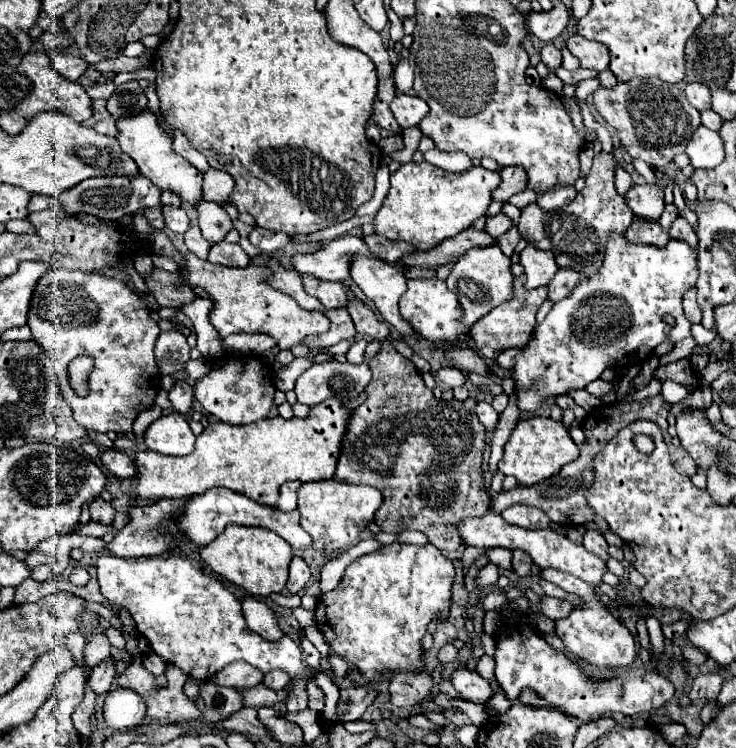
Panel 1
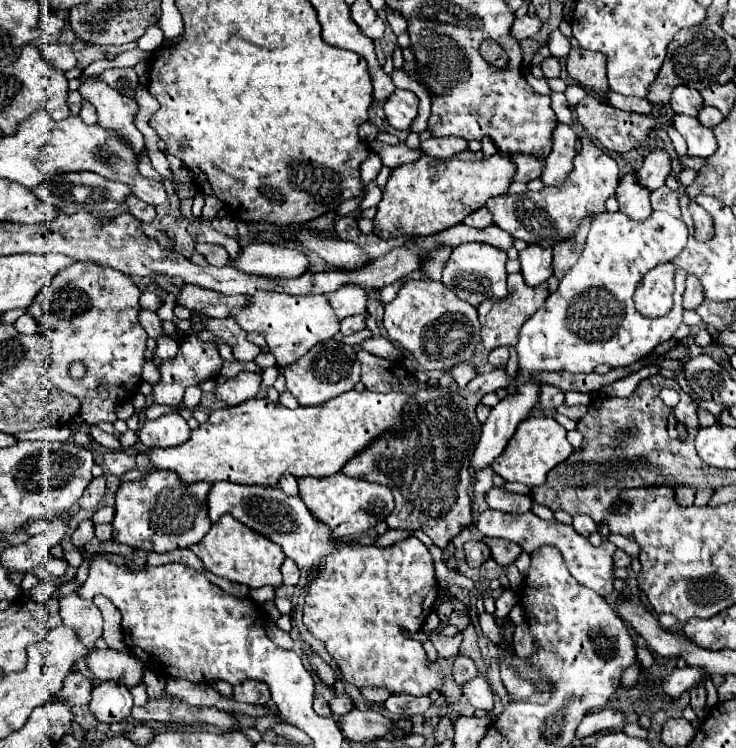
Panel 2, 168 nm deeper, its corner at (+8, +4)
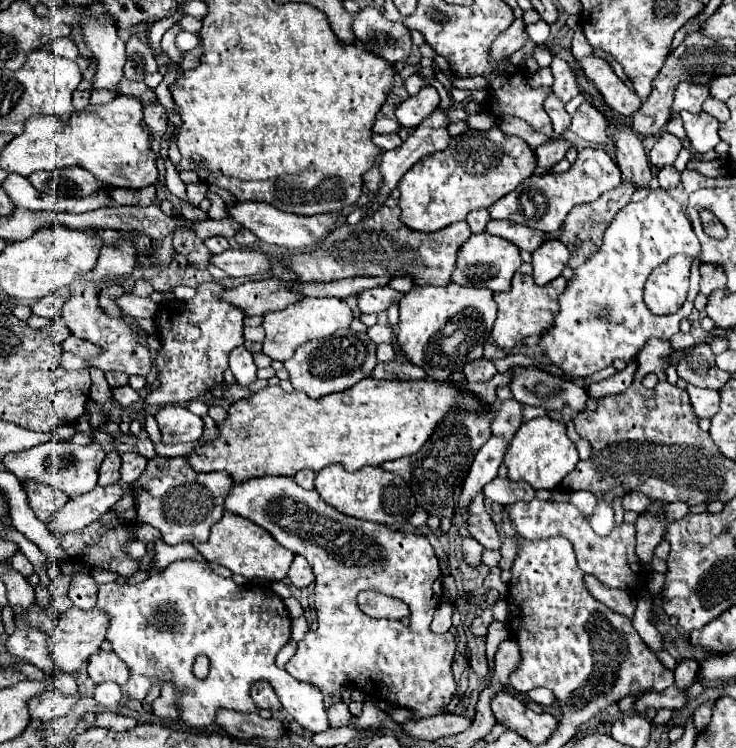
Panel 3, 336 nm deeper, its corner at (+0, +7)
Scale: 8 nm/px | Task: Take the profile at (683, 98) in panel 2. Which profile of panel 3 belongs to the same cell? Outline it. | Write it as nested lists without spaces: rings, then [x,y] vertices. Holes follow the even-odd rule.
[[[682,81],[676,89],[676,97],[674,97],[674,113],[680,111],[690,111],[690,113],[700,113],[702,111],[702,103],[708,97],[708,87],[706,85],[696,85],[690,81]]]

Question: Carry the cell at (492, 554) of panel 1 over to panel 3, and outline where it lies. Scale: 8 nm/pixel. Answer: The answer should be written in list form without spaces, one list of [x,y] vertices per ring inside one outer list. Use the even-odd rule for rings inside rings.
[[[472,537],[462,539],[462,557],[470,567],[478,567],[480,565],[480,557],[482,557],[484,547],[478,545],[478,541],[474,541]]]

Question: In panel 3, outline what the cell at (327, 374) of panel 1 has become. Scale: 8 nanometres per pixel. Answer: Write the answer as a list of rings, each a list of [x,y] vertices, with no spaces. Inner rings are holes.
[[[338,329],[326,339],[308,341],[294,351],[292,359],[284,361],[294,389],[302,389],[312,399],[324,397],[328,393],[338,393],[356,385],[358,381],[370,377],[376,365],[376,343],[370,341],[366,333],[356,333],[352,329]]]

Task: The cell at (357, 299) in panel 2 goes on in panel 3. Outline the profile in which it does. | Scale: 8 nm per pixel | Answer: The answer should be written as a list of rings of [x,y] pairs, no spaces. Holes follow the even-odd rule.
[[[388,285],[374,287],[374,289],[366,289],[358,295],[358,307],[362,313],[380,313],[392,305],[398,305],[402,301],[402,297],[404,297],[404,293],[394,291]]]

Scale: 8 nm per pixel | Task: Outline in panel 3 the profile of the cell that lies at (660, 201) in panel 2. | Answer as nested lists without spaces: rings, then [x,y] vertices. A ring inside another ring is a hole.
[[[664,165],[658,169],[658,181],[662,189],[672,189],[680,183],[680,173],[676,171],[674,165]]]

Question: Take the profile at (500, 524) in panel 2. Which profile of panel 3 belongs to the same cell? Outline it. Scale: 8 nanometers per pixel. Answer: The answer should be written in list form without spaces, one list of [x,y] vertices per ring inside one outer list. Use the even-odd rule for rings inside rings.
[[[518,501],[506,507],[510,513],[510,521],[514,521],[514,529],[518,535],[526,539],[548,539],[548,537],[566,537],[576,553],[578,565],[584,573],[596,575],[604,585],[628,591],[638,595],[642,583],[646,585],[650,573],[644,571],[642,563],[636,555],[636,527],[634,523],[620,523],[612,529],[610,535],[596,535],[588,523],[588,519],[572,505],[572,503],[556,503],[556,501]]]

